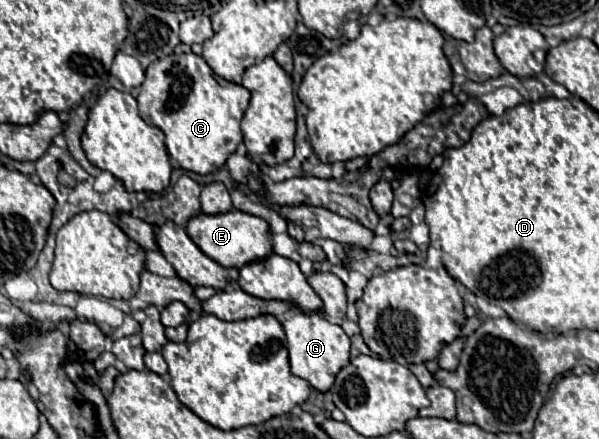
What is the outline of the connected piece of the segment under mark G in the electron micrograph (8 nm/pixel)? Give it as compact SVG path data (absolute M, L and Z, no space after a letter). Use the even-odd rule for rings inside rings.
M295 312L283 322L287 334L287 348L291 360L291 372L305 378L313 388L327 392L335 380L335 374L349 364L349 336L341 326L331 324L317 312Z

